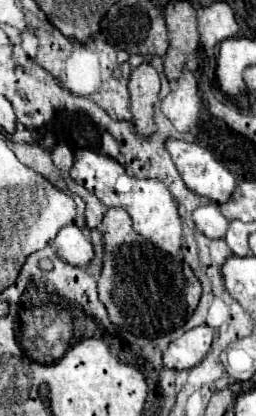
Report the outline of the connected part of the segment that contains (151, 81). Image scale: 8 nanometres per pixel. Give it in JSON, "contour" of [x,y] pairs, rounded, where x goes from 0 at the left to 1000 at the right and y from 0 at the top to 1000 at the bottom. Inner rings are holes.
{"contour":[[[555,151],[547,161],[516,166],[500,219],[508,219],[508,267],[531,315],[547,325],[594,325],[609,315],[594,272],[625,224],[625,190],[609,166],[586,151]]]}

